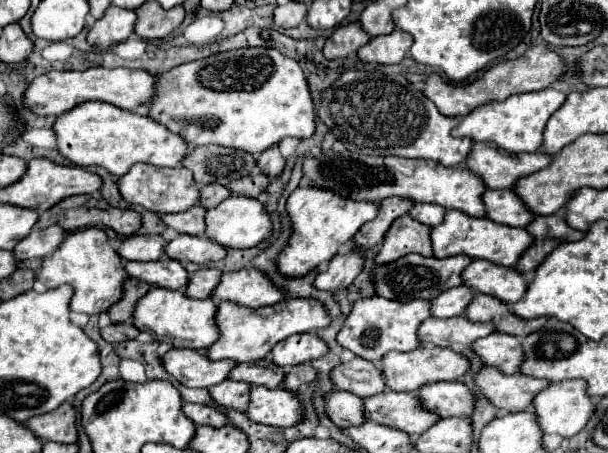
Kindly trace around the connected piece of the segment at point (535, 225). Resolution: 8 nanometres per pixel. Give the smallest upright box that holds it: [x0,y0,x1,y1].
[517,216,585,274]

